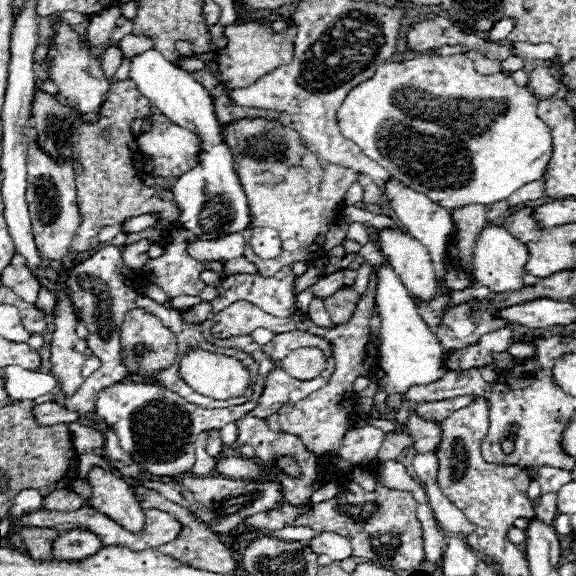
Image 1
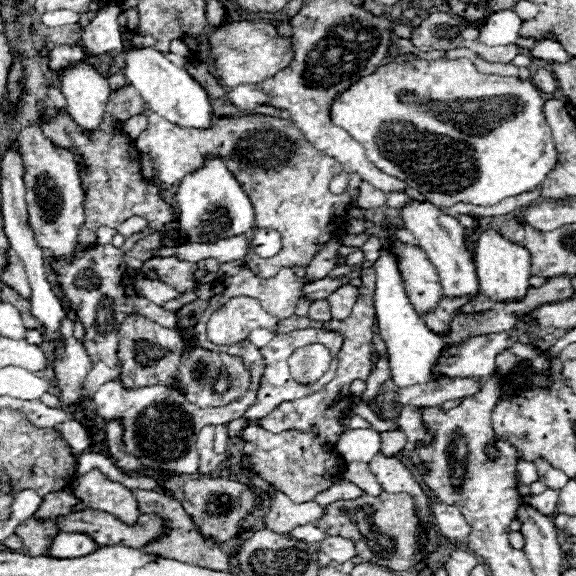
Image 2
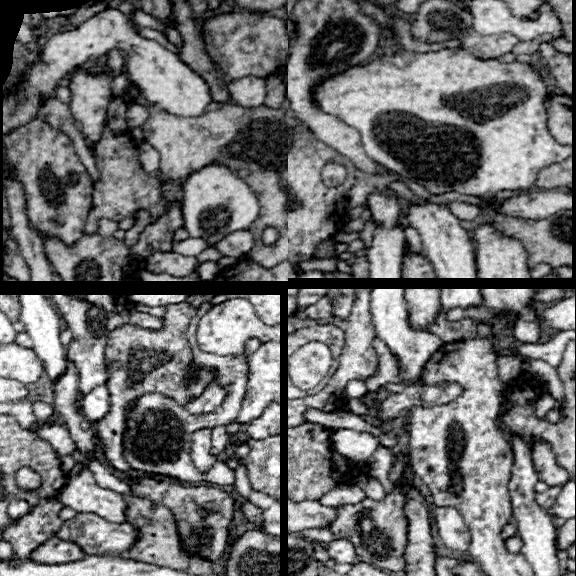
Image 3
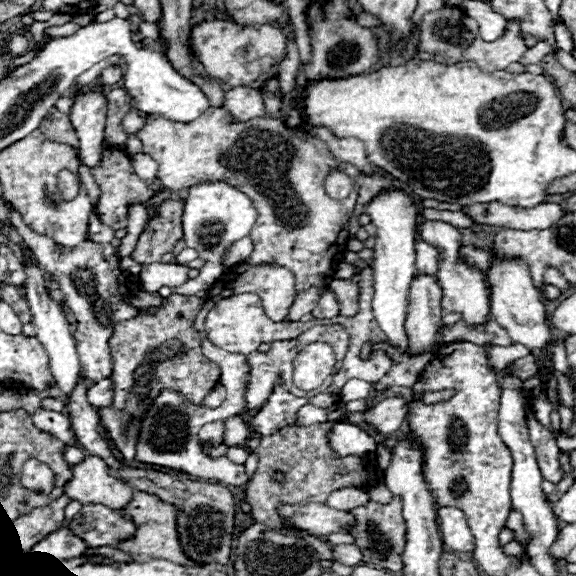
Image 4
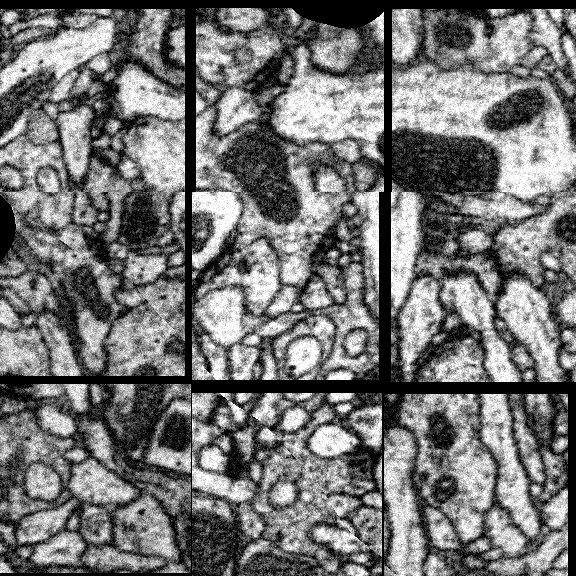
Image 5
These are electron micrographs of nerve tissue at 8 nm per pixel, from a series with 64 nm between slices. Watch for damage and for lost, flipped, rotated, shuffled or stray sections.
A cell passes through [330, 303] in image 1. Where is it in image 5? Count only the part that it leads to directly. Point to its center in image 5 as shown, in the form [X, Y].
[333, 276]

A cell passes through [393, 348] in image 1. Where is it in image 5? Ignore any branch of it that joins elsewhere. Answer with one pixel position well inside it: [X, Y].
[398, 232]

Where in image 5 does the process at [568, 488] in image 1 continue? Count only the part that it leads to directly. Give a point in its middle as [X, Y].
[554, 514]

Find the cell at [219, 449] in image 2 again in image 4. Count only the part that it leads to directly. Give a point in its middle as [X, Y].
[236, 433]

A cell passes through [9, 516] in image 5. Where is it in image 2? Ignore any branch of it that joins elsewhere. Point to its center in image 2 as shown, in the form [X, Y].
[11, 455]

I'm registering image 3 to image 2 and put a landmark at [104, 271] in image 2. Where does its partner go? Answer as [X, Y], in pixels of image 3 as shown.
[107, 263]

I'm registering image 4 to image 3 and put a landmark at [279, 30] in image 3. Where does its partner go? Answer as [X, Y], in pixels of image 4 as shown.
[276, 38]

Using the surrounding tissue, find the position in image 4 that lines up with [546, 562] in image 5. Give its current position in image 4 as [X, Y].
[561, 559]

